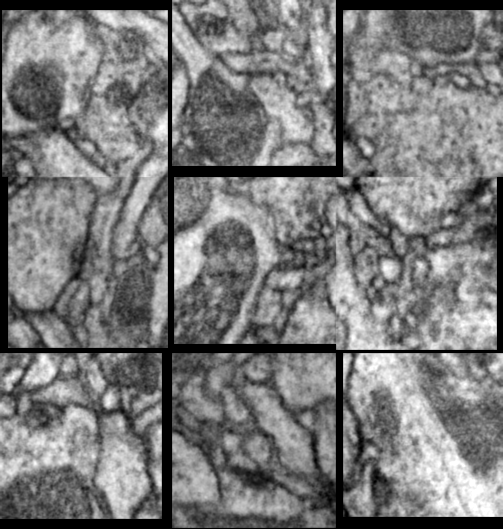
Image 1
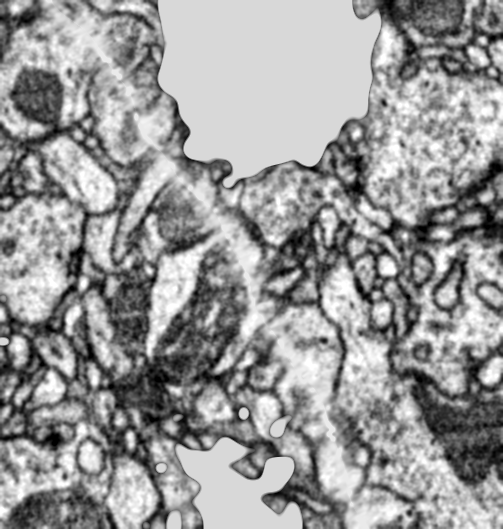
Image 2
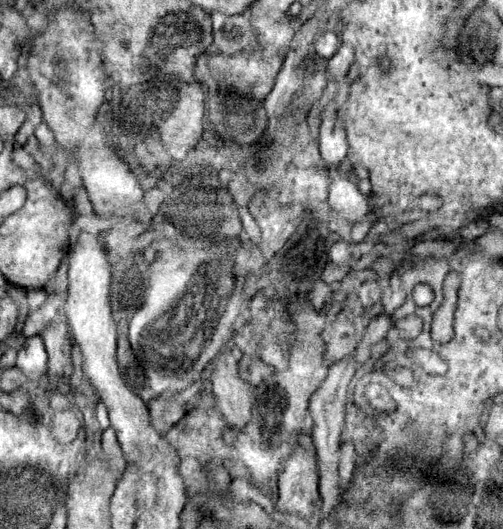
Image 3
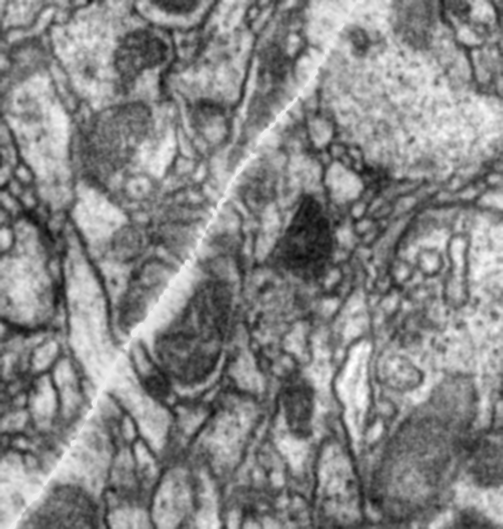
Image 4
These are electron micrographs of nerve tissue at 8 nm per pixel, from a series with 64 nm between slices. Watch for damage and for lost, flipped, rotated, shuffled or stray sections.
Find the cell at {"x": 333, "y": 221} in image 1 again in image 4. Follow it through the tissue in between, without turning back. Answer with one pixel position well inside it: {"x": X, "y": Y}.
{"x": 347, "y": 237}

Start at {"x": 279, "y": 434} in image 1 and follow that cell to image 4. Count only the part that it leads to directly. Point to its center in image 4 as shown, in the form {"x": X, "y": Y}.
{"x": 243, "y": 369}

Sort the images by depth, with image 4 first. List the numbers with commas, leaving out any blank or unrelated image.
4, 3, 2, 1

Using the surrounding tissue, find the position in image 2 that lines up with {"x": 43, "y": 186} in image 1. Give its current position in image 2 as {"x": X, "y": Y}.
{"x": 39, "y": 198}

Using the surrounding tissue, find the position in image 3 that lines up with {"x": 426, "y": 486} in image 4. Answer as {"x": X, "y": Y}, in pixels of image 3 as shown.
{"x": 387, "y": 516}

